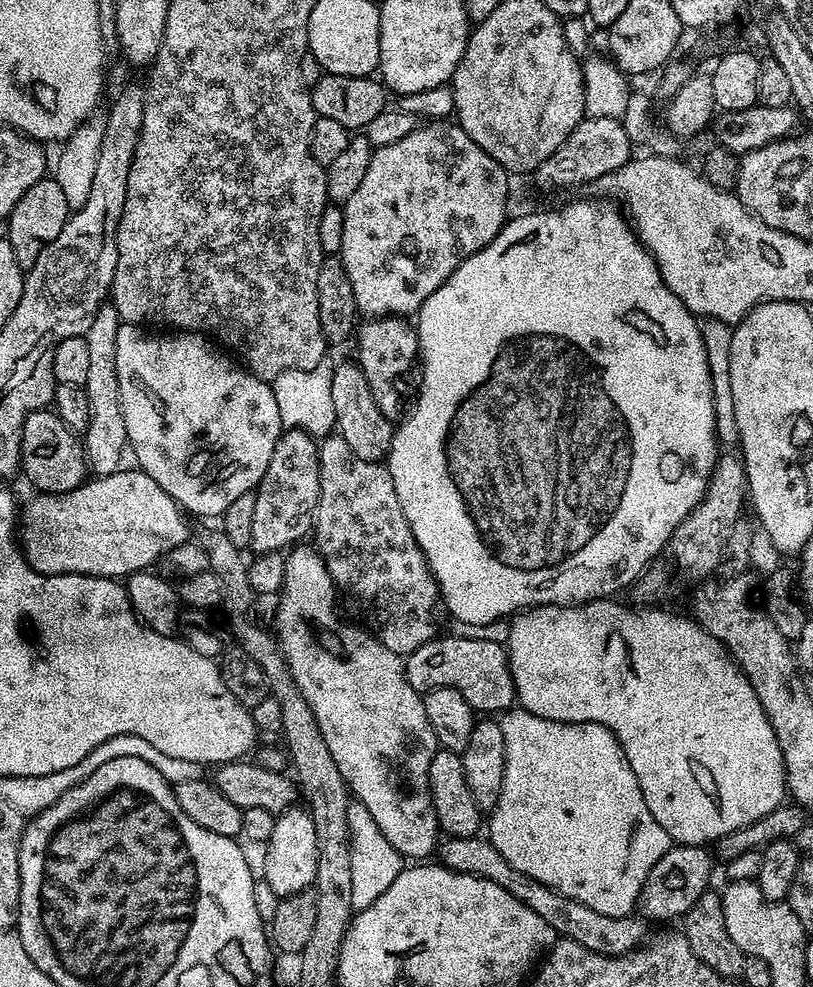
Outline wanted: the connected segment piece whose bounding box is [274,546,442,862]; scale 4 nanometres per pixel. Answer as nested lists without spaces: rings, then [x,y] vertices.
[[[312,546],[293,547],[284,557],[284,585],[278,592],[280,613],[276,616],[276,628],[274,627],[280,650],[286,658],[290,674],[296,679],[296,685],[302,694],[302,698],[308,703],[310,710],[314,710],[314,718],[318,718],[318,730],[322,730],[322,738],[326,738],[326,746],[330,746],[330,758],[334,758],[334,763],[338,766],[342,778],[348,784],[349,793],[359,800],[362,806],[366,806],[366,810],[370,810],[370,818],[374,818],[374,822],[378,822],[378,830],[382,830],[386,842],[390,842],[390,846],[394,846],[394,850],[398,850],[400,855],[409,861],[423,861],[425,858],[431,857],[428,856],[431,852],[433,855],[437,851],[438,841],[441,839],[442,833],[440,824],[436,820],[436,811],[432,809],[432,795],[428,789],[430,762],[438,751],[438,745],[434,730],[430,726],[430,718],[426,718],[421,693],[417,692],[414,686],[410,686],[410,682],[404,674],[405,661],[401,657],[396,656],[390,650],[386,650],[386,646],[382,646],[382,642],[376,639],[371,631],[365,630],[363,627],[361,627],[362,629],[355,628],[352,624],[343,624],[340,621],[340,616],[336,613],[336,596],[338,597],[336,585],[332,583],[332,580],[320,580],[320,568],[312,568],[312,564],[300,564],[300,560],[304,560],[304,556],[308,556],[308,560],[321,560],[319,552]]]

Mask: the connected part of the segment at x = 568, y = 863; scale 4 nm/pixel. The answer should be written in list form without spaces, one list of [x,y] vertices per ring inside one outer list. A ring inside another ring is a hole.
[[[519,706],[509,708],[499,717],[498,723],[502,730],[502,738],[506,738],[506,770],[498,802],[486,820],[487,839],[492,841],[498,854],[502,854],[502,858],[506,858],[510,866],[514,866],[514,870],[522,870],[522,874],[542,882],[542,886],[550,886],[558,894],[574,898],[582,902],[582,906],[590,906],[590,910],[598,910],[598,914],[606,914],[610,918],[633,915],[640,903],[640,891],[654,862],[658,862],[658,858],[662,858],[662,854],[666,854],[668,849],[673,847],[674,841],[666,834],[666,830],[662,830],[662,826],[658,826],[658,822],[654,822],[654,814],[650,814],[649,808],[646,807],[646,798],[642,798],[642,786],[638,786],[638,778],[634,778],[630,762],[626,762],[626,754],[622,750],[619,738],[601,724],[563,724],[538,718]]]

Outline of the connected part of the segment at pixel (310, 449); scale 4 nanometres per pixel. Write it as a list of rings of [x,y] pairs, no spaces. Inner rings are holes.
[[[298,428],[281,431],[274,454],[270,454],[270,466],[266,466],[266,474],[254,493],[256,501],[249,540],[253,553],[288,550],[303,541],[300,539],[313,531],[316,503],[320,497],[317,441]]]

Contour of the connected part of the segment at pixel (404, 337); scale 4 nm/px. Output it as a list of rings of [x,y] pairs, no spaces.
[[[399,316],[368,318],[357,327],[354,333],[355,344],[355,359],[362,374],[366,374],[366,382],[370,386],[370,394],[374,394],[378,410],[382,410],[388,420],[399,421],[409,407],[410,398],[418,392],[418,365],[422,357],[415,327]]]

